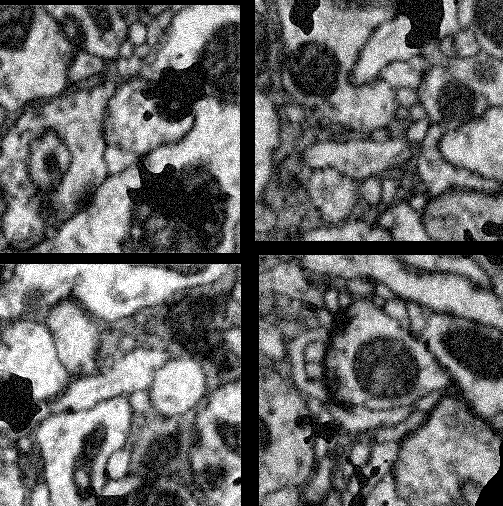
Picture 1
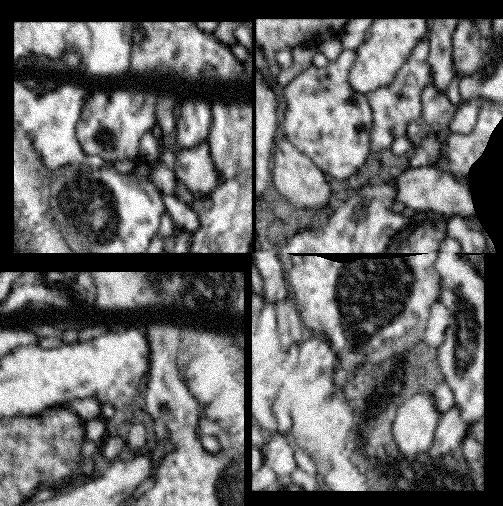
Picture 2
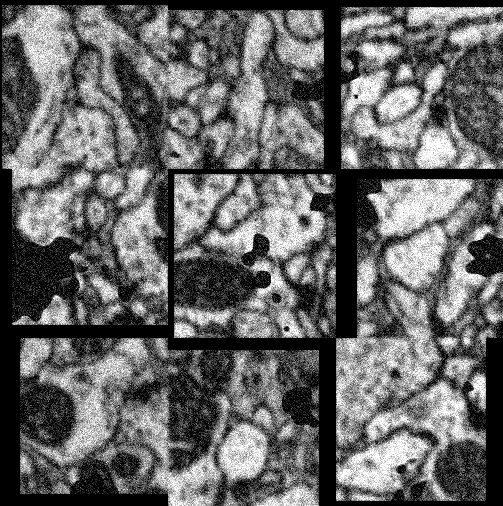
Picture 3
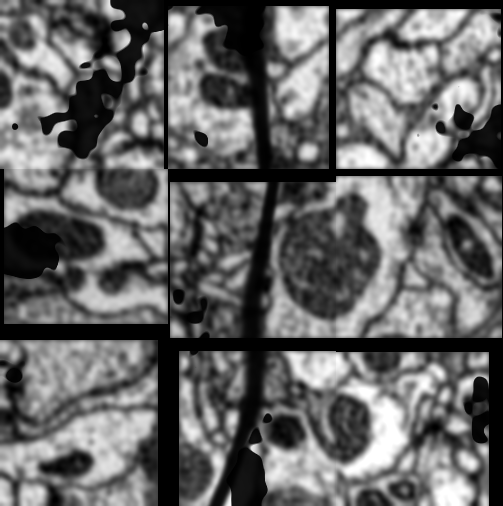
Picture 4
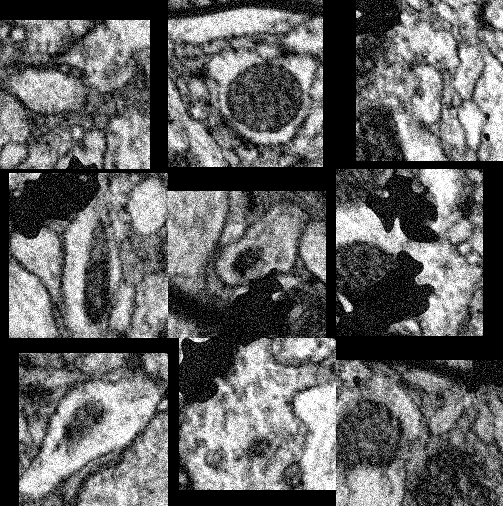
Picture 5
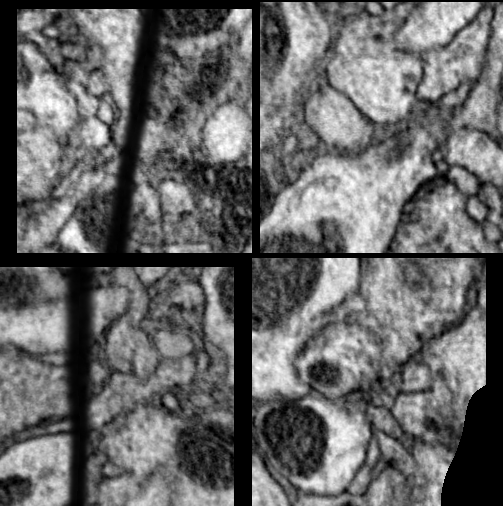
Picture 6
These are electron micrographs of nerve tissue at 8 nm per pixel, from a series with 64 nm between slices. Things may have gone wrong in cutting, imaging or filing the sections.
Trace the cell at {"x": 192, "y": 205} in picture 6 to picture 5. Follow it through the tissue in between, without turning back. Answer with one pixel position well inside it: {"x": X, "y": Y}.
{"x": 173, "y": 136}

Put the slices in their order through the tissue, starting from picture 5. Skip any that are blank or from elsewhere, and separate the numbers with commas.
5, 2, 6, 1, 4, 3

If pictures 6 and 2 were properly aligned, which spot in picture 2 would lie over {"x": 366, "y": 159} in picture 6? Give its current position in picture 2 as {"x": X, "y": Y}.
{"x": 336, "y": 222}

